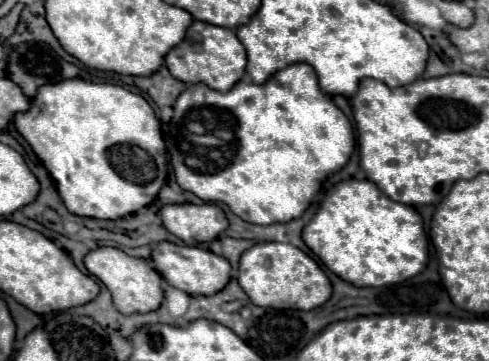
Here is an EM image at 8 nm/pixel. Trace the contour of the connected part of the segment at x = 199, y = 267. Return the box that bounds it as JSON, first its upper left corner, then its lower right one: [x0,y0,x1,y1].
[152,242,230,296]

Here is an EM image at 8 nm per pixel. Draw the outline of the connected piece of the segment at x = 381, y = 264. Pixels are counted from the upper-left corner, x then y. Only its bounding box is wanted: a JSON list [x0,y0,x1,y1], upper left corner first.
[302,178,428,286]

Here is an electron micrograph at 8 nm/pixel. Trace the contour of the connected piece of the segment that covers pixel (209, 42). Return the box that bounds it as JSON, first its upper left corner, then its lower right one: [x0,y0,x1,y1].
[166,20,246,92]

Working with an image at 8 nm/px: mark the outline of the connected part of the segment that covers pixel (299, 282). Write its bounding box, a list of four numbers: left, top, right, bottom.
[238,242,332,310]

